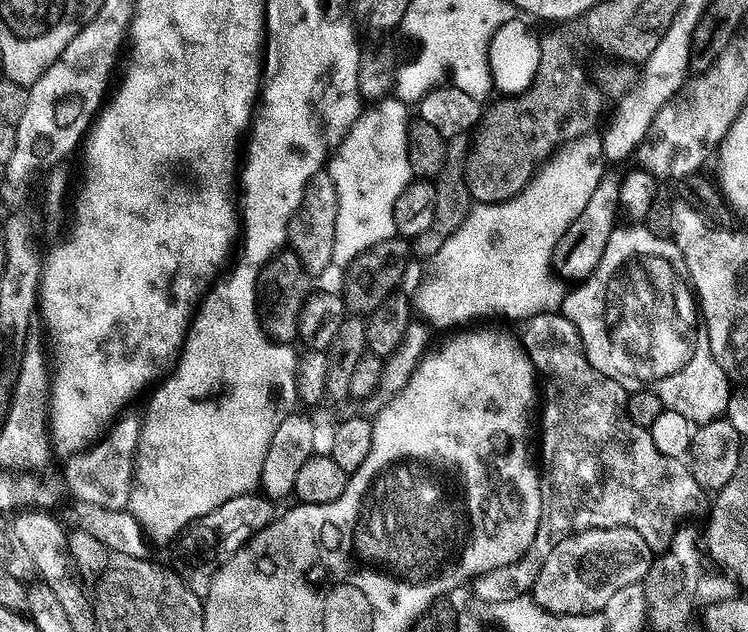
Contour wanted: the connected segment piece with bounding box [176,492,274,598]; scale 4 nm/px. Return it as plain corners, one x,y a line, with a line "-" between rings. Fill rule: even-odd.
247,492
238,498
230,498
230,502
222,502
218,510
210,510
210,514
199,516
185,527
178,540
181,552
176,556
176,564
180,567
181,578
188,583
187,591
193,597
207,596
208,587
212,585
222,561
239,552
257,532
261,532
267,524
272,523
274,519
272,508
274,508
273,501
267,496

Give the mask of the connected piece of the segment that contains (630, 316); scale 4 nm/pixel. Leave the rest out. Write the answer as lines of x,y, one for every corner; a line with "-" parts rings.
606,262
602,264
598,278
587,277
578,288
568,293
560,308
576,328
577,339
584,351
584,356
592,368
607,377
614,378
630,392
651,390
660,395
665,409
678,411
691,422
707,422
725,415
730,390
728,390
729,373
712,357
710,342
702,335
702,317
698,311
698,301
693,289
684,291
682,286
658,286
656,300
648,302
646,294
638,298
608,298
608,320
606,320
606,298
602,290
606,288

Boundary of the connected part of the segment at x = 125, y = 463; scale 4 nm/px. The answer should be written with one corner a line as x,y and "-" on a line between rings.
139,415
119,417
101,435
95,444
83,452
67,457
64,468
63,483
69,490
76,492
76,500
94,503
98,507
123,509
128,503
128,495
132,489
132,474
136,459
136,447
140,441
142,420

